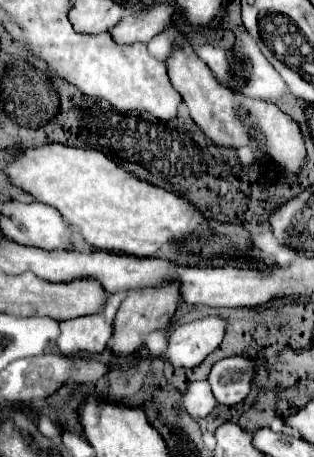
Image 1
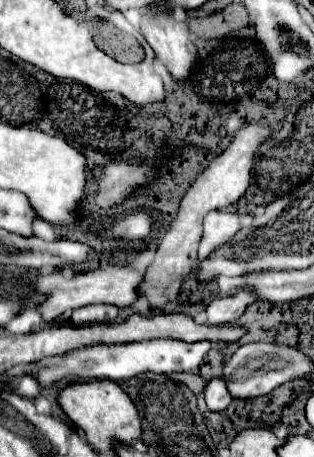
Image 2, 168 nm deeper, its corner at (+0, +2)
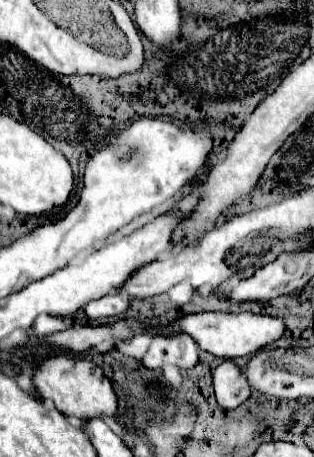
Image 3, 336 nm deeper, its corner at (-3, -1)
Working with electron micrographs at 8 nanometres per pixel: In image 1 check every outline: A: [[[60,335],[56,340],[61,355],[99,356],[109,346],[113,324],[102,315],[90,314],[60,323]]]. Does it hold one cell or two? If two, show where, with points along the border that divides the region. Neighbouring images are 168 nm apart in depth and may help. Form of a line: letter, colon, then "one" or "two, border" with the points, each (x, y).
A: one

